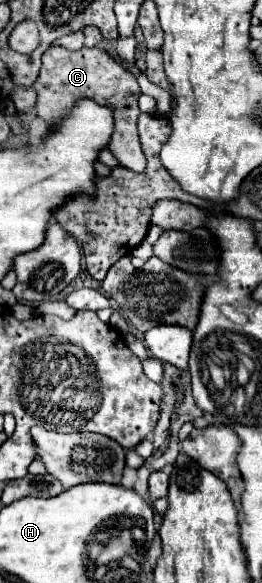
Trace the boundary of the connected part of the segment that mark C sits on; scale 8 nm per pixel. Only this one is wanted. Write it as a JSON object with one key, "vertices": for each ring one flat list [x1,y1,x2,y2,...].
{"vertices":[[50,46,42,56,42,70,38,80,34,82,34,90,38,92,38,116,46,122,58,122,58,118,62,118,62,114,66,114,78,98,94,98,102,106,110,106,116,116,116,128,108,150,128,170,142,172,146,168,146,158,140,148,140,138,136,130,136,120,140,114,138,98,142,92,136,76,124,64,116,62,108,52,98,48,82,48,72,52,60,46]]}

